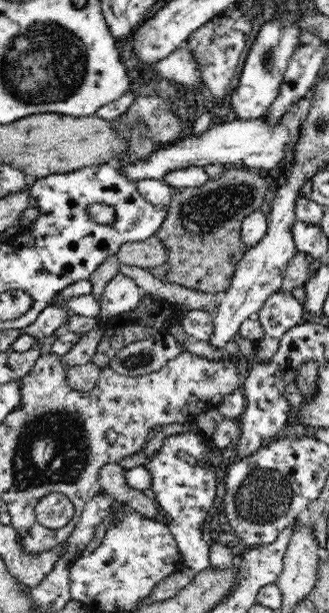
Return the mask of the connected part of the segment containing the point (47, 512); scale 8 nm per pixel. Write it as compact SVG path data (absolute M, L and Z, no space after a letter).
M52 493L36 505L35 513L40 525L53 529L66 526L74 516L75 508L68 497Z

